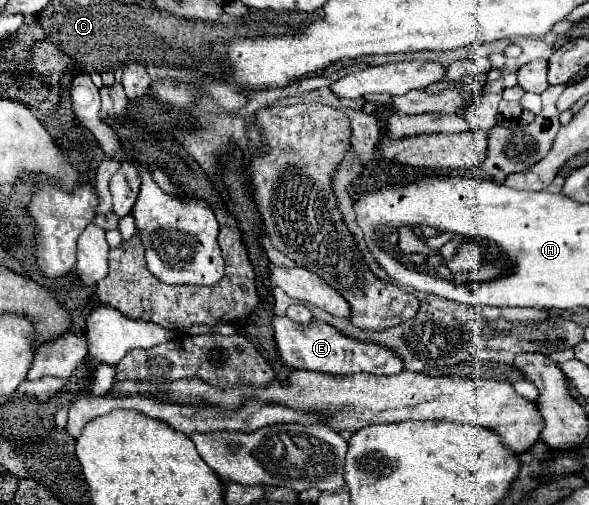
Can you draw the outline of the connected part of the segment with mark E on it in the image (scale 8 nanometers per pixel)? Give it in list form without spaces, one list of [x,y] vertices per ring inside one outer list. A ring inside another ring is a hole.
[[[284,315],[284,317],[274,317],[272,327],[274,327],[276,351],[282,363],[288,367],[306,369],[306,371],[324,371],[332,375],[350,375],[358,371],[392,375],[404,371],[400,355],[396,355],[396,351],[390,351],[390,347],[376,347],[376,343],[360,343],[358,339],[348,339],[348,335],[340,335],[336,327],[324,321],[314,319],[306,325],[298,325]]]

